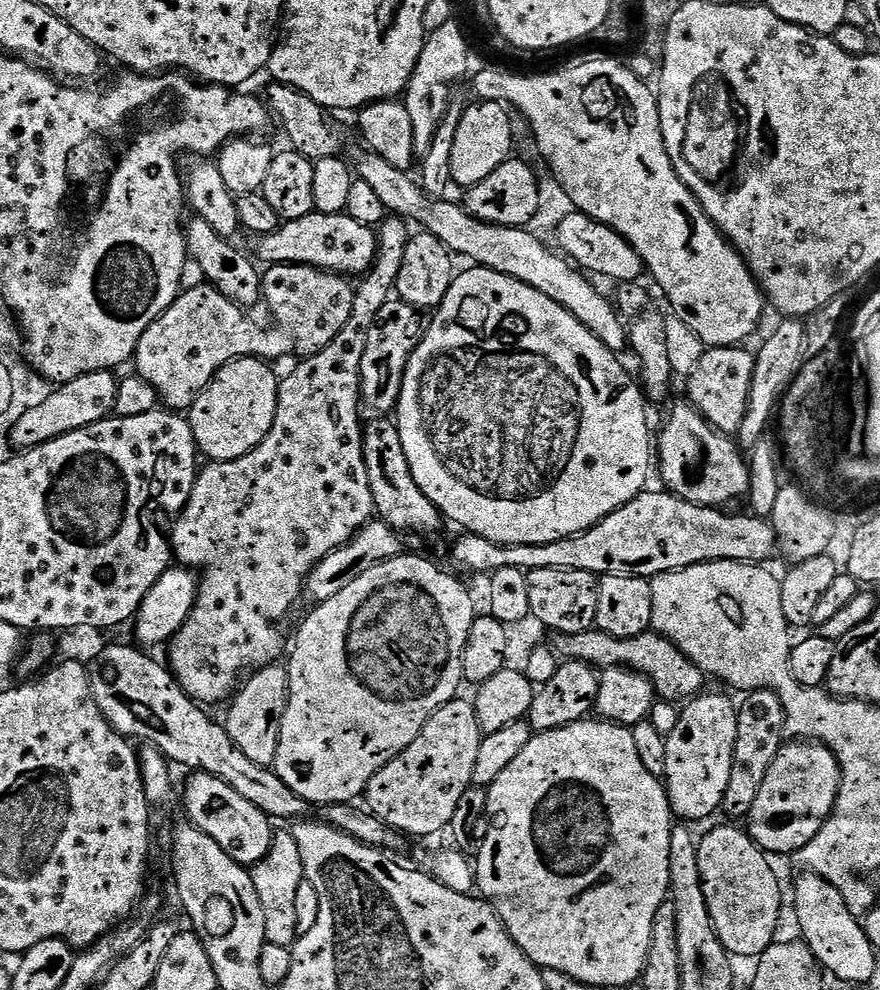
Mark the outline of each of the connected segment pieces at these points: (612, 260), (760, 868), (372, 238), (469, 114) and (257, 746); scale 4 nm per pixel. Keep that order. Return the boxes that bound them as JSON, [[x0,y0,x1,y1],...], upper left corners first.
[[555,210,646,282],[698,826,781,958],[254,210,378,278],[450,99,513,190],[223,662,288,768]]

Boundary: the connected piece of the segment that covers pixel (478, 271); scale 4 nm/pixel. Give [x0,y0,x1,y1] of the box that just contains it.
[394,267,654,544]

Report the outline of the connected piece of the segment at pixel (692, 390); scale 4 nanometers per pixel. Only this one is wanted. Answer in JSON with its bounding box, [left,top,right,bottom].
[687,347,756,438]

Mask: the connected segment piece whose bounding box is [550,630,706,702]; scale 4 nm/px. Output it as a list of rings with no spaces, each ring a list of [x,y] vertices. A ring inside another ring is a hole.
[[[593,630],[591,632],[583,632],[582,634],[562,634],[555,633],[551,637],[550,647],[557,657],[563,658],[565,661],[580,660],[584,664],[589,665],[597,670],[608,668],[628,668],[634,672],[643,675],[652,684],[655,695],[664,702],[687,702],[705,691],[704,680],[706,681],[706,673],[698,667],[689,656],[684,655],[678,650],[678,646],[674,646],[674,642],[670,642],[665,636],[660,635],[655,630],[644,632],[640,636],[635,636],[633,640],[619,640],[610,634]]]

